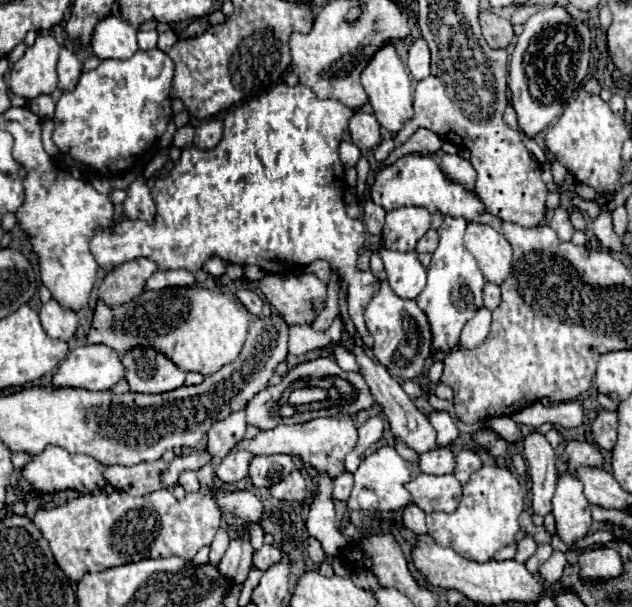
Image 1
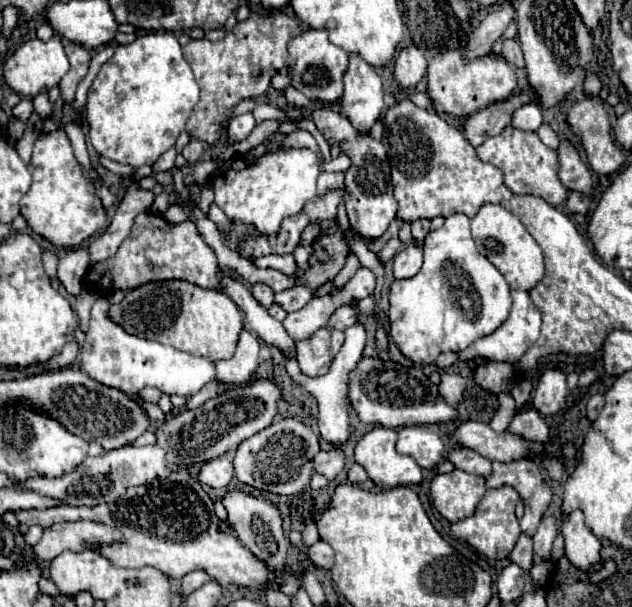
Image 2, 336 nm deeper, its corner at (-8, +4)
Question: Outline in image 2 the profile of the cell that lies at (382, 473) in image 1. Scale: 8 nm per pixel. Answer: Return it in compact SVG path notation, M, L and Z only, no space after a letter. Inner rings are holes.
M376 426L374 430L370 430L368 434L364 434L358 440L358 444L356 444L356 462L360 466L364 466L364 470L370 476L370 480L378 488L382 488L382 490L390 490L390 488L396 488L396 486L414 486L414 484L420 484L420 480L422 480L422 468L416 464L416 460L412 460L412 456L398 454L396 448L394 448L394 444L396 444L396 430Z

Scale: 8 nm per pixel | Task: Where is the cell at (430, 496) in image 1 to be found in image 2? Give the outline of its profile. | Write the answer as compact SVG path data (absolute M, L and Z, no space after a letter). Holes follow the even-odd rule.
M452 470L448 474L438 474L434 476L432 484L430 484L430 498L434 508L450 522L458 522L466 516L470 516L476 510L476 504L480 502L480 498L484 496L486 490L486 480L482 476L476 474L468 474L462 470Z

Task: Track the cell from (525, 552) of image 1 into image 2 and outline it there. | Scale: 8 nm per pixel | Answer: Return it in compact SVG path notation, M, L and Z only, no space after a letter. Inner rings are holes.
M530 458L508 464L492 462L492 476L486 478L486 486L496 488L504 484L512 484L518 490L520 498L524 500L526 512L520 518L520 526L524 534L534 536L540 518L548 510L548 504L552 500L552 492L542 480L538 466Z

